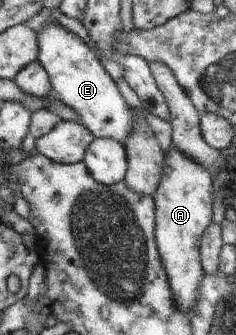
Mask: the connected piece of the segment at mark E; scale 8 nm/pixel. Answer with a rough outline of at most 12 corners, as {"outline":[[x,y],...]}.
{"outline":[[77,35],[37,38],[56,97],[93,138],[123,146],[135,117]]}

